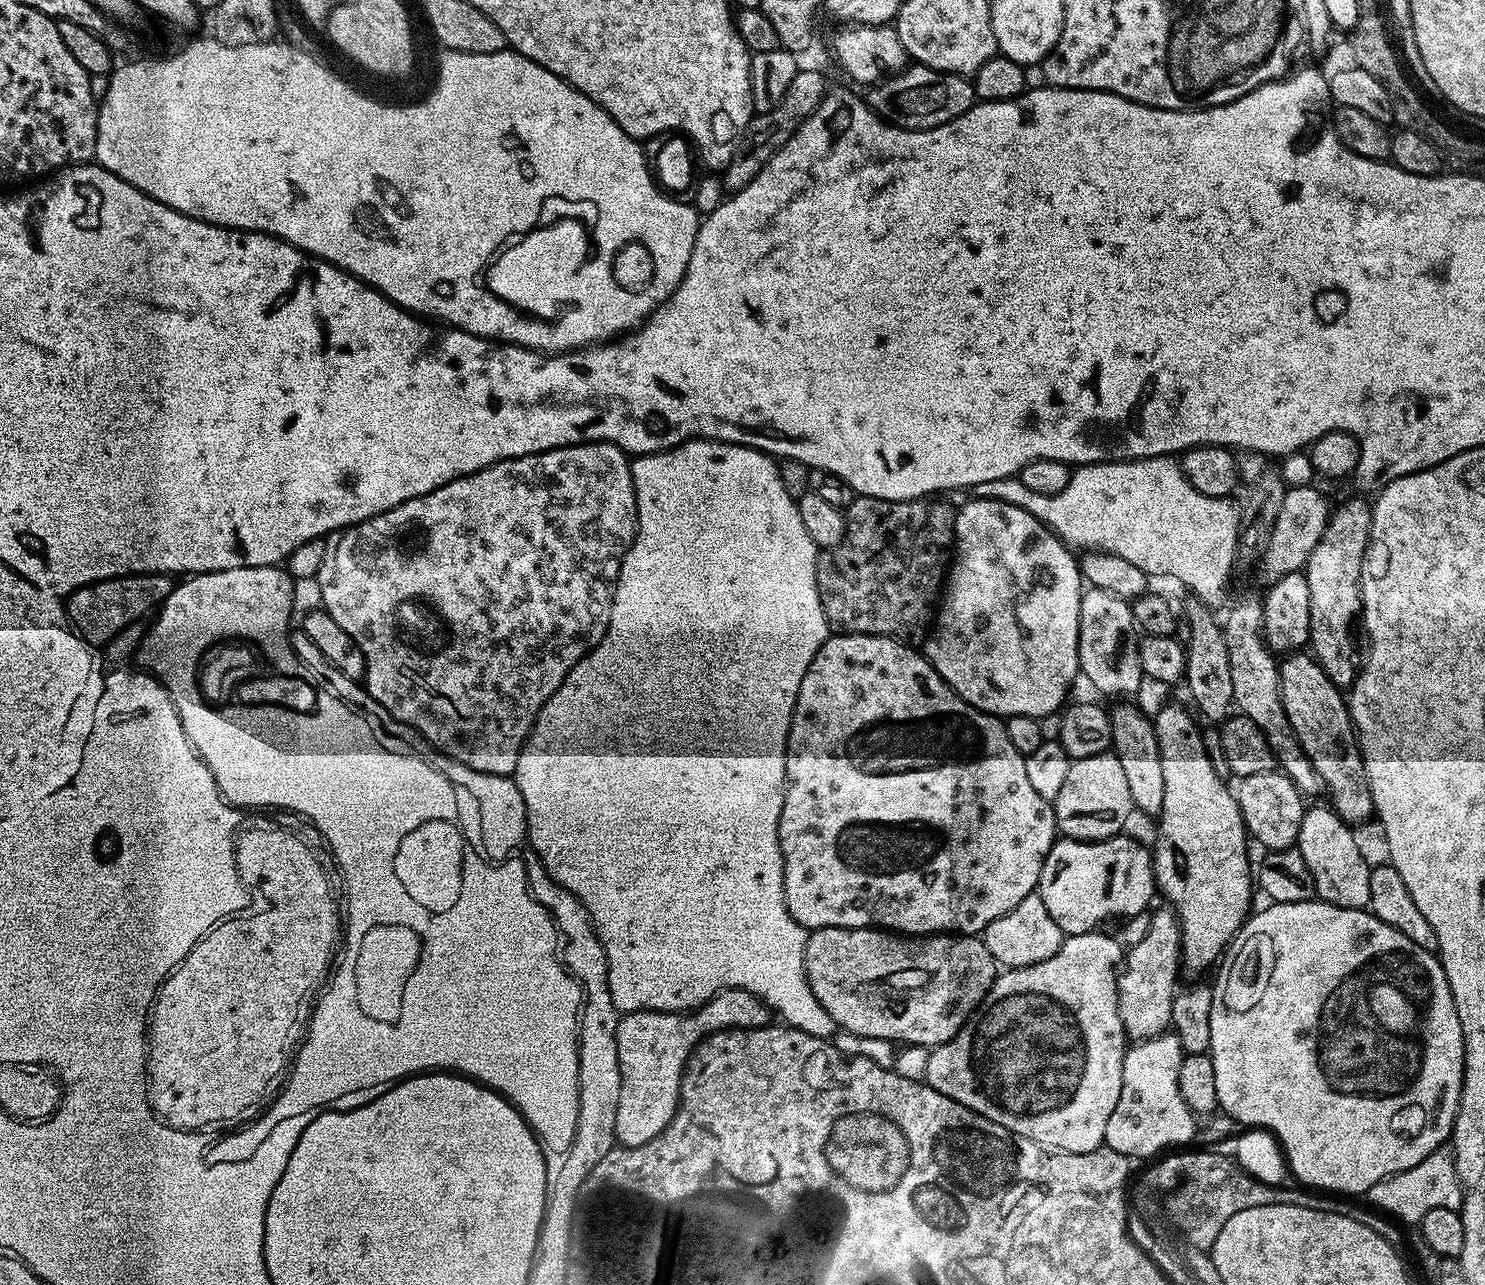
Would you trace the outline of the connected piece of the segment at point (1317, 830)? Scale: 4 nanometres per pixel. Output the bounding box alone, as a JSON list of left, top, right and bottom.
[1298,807,1372,908]

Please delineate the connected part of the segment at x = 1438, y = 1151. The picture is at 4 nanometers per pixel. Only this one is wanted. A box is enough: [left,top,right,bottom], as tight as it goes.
[1366,1142,1464,1226]

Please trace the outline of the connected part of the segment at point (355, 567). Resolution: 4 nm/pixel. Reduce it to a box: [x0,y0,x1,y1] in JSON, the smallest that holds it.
[315,444,636,777]

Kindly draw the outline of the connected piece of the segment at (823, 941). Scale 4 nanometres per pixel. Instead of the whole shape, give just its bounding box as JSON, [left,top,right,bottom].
[804,928,998,1049]

